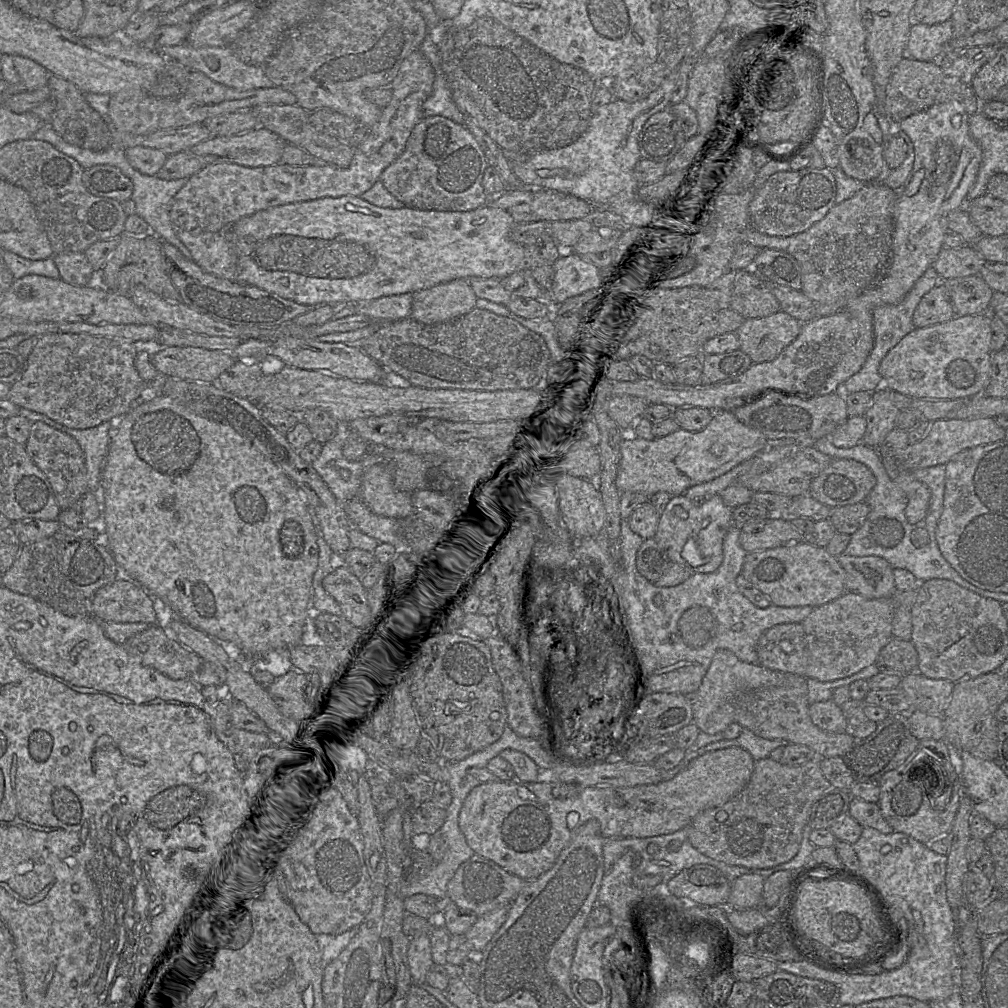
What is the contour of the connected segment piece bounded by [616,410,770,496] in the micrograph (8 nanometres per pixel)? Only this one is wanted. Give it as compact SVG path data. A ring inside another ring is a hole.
M720 410L699 432L679 428L671 434L644 440L626 435L620 444L620 461L616 486L620 494L637 492L652 496L666 492L671 496L684 494L695 485L711 481L742 462L764 451L770 442L758 430L738 421L733 411Z

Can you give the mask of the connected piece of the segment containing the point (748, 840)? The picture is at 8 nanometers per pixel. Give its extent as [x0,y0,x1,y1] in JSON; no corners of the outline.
[685,757,831,869]

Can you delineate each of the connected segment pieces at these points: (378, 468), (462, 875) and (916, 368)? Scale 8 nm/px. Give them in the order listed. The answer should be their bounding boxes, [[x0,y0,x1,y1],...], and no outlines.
[[360,464,414,518],[447,854,525,916],[879,314,992,399]]

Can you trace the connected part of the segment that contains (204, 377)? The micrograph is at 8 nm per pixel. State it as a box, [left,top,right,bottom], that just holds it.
[151,346,235,382]

